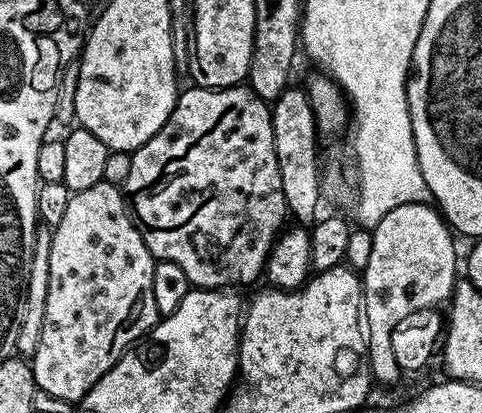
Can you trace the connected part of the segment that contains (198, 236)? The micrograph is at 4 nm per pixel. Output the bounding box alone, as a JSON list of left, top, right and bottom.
[122,85,288,289]

